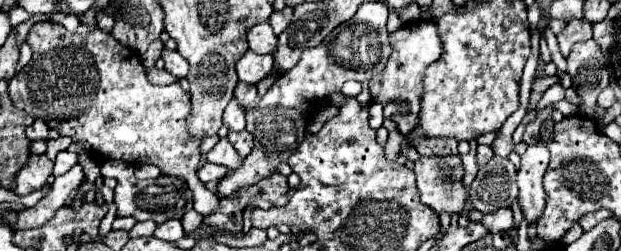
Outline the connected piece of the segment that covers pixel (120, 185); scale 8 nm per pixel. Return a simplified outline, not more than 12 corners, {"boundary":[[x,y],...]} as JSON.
{"boundary":[[109,159],[119,217],[181,219],[193,209],[183,179],[139,181],[133,167]]}

